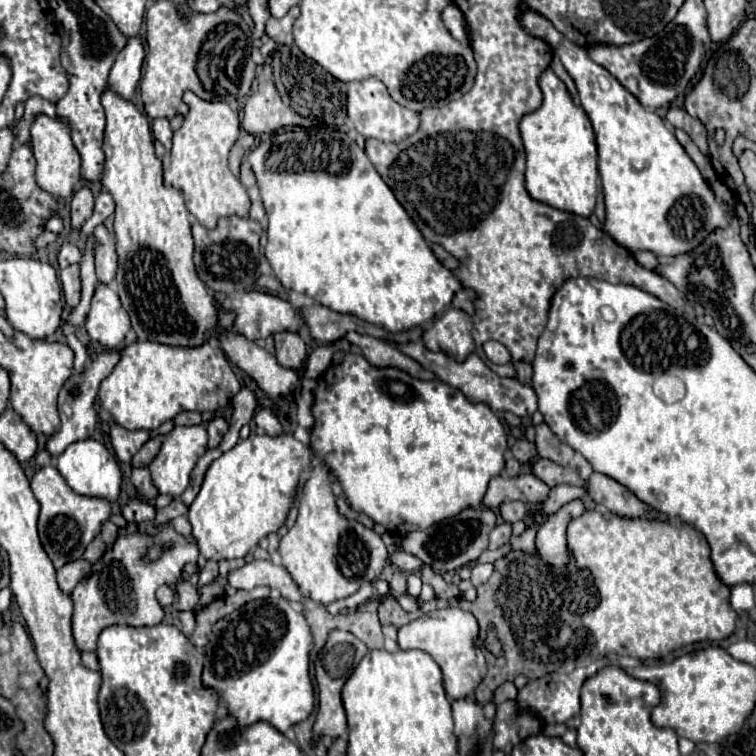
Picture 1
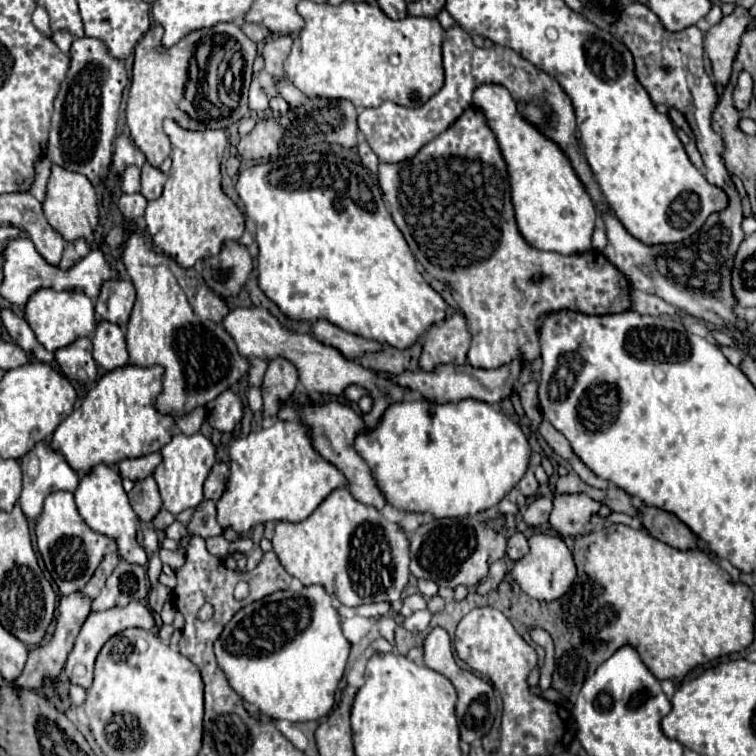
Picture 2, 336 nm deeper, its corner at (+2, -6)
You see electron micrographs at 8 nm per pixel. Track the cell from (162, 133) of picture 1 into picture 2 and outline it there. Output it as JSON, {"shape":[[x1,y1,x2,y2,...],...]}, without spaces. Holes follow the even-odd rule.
{"shape":[[145,163,143,169,141,169,141,189,139,193,147,199,147,201,153,201,157,199,161,193,163,193,163,185,165,185,165,173,159,171,157,167]]}

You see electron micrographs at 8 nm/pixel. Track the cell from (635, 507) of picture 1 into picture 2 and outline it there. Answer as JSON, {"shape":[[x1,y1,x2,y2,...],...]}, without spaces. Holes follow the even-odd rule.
{"shape":[[643,507,641,509,641,523,655,539,659,539,675,549,687,551,697,545,695,533,669,511,663,511,657,507]]}

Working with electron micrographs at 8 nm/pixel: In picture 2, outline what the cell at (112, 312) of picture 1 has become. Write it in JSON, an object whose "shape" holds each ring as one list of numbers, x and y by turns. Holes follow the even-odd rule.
{"shape":[[101,321,93,335,93,359,105,369,113,371,117,367,125,367,129,361,125,335,119,325]]}

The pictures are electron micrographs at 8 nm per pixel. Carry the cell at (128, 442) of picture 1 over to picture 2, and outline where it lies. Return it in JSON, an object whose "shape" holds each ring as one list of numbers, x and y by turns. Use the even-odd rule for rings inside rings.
{"shape":[[151,453,139,459,125,459,119,463,119,473,123,479,131,479,135,483,153,475,153,469,159,463,161,463,161,453]]}

